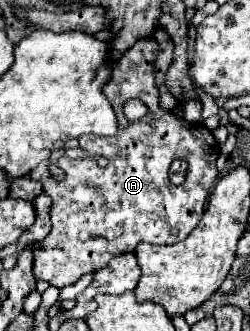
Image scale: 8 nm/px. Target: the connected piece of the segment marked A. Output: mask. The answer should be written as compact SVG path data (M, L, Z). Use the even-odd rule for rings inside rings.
M146 38L142 42L136 42L114 66L108 82L104 84L102 92L110 100L112 108L116 110L118 118L118 132L114 138L98 138L98 136L82 136L80 138L80 148L88 152L88 162L80 160L70 160L70 158L60 158L56 164L64 172L64 180L54 180L48 174L48 162L42 162L42 166L36 166L30 172L32 180L42 182L42 190L52 198L52 230L50 234L34 242L30 248L34 252L34 278L36 280L46 280L48 284L56 288L64 288L68 284L78 282L80 276L88 272L98 272L108 262L126 252L134 252L134 248L140 242L150 242L150 244L176 244L182 242L200 222L204 214L204 204L218 180L218 168L216 168L216 158L220 152L218 142L214 140L212 132L204 124L190 124L182 118L178 118L174 112L164 112L158 104L158 88L154 82L154 64L152 56L156 54L156 40ZM128 98L138 98L148 106L148 114L130 122L124 116L124 102ZM94 156L104 156L108 158L108 166L100 168ZM172 160L186 160L188 162L188 176L184 184L174 186L168 180L168 168Z

